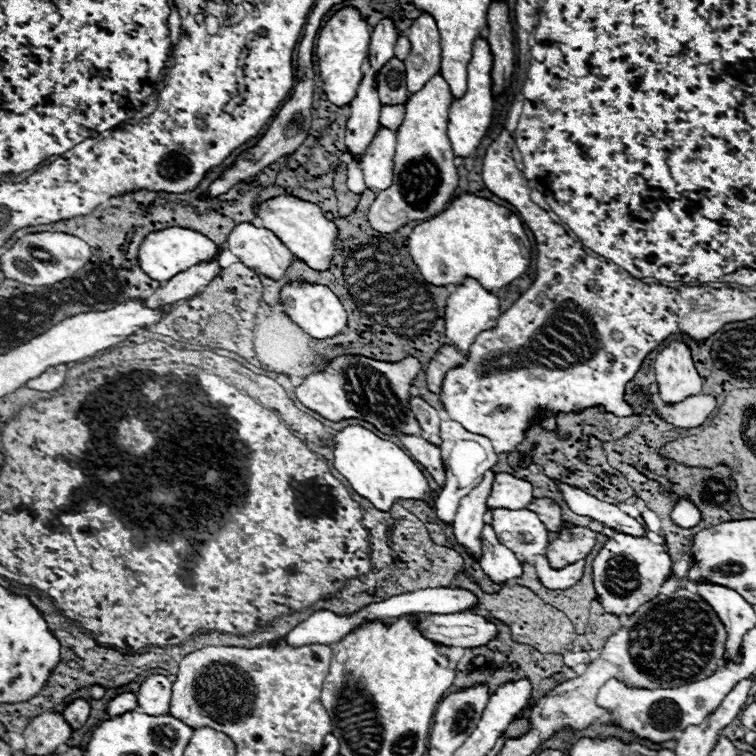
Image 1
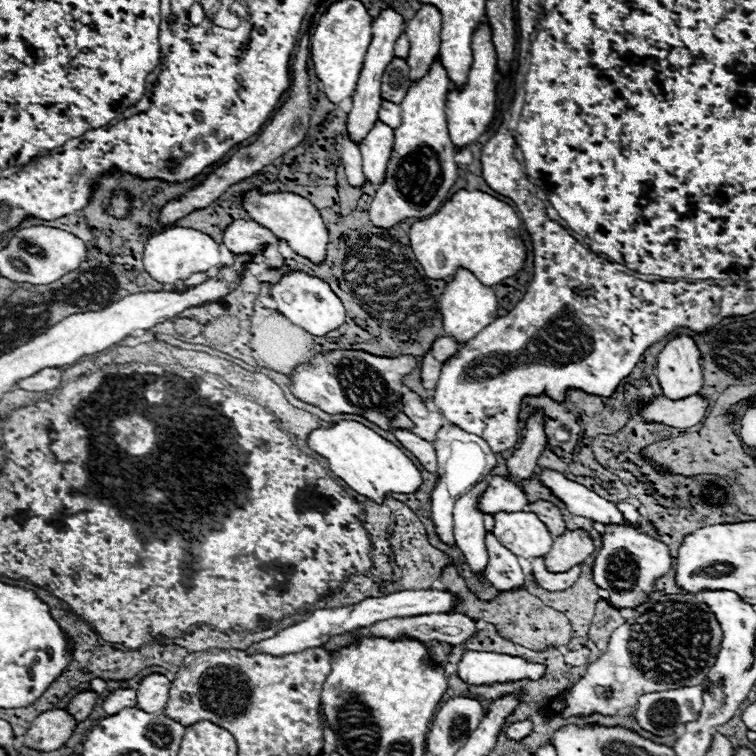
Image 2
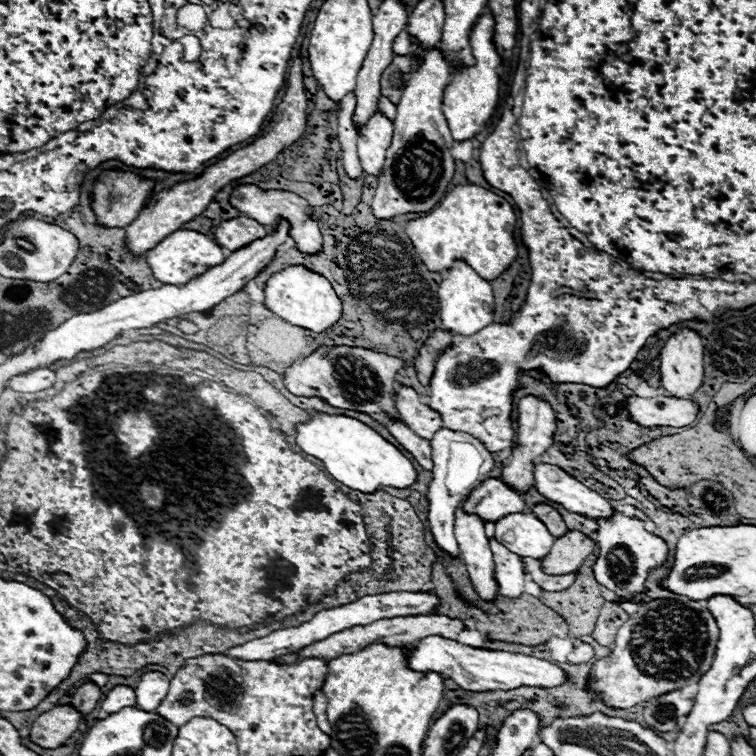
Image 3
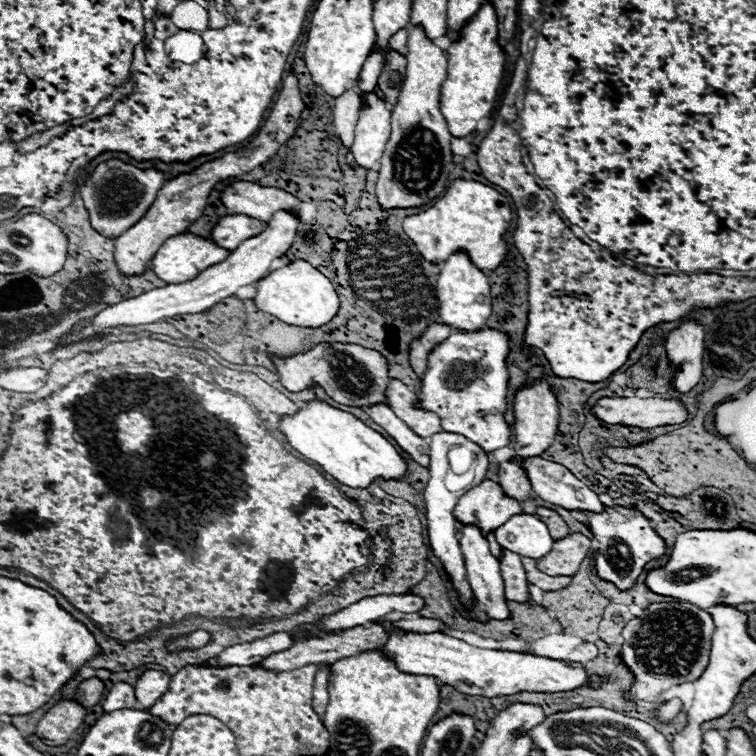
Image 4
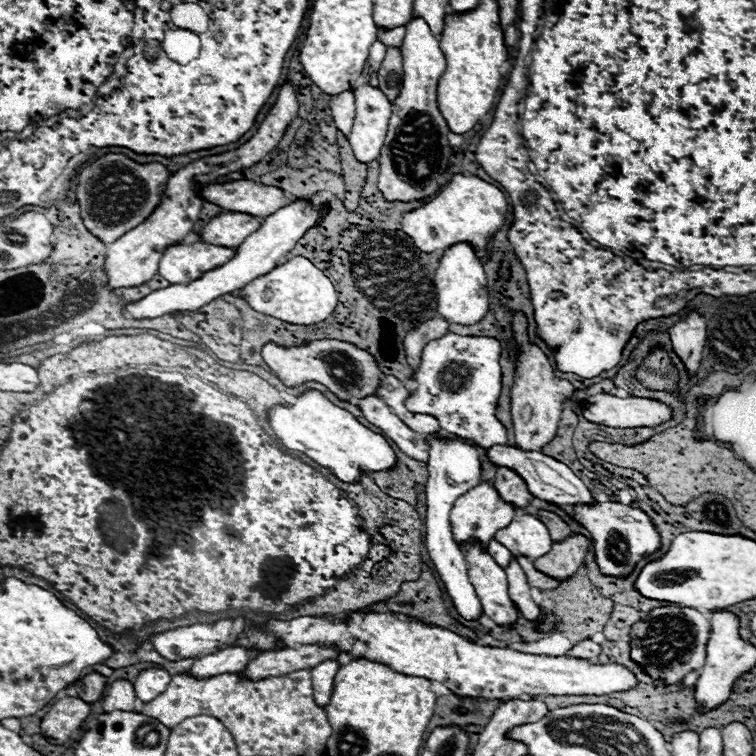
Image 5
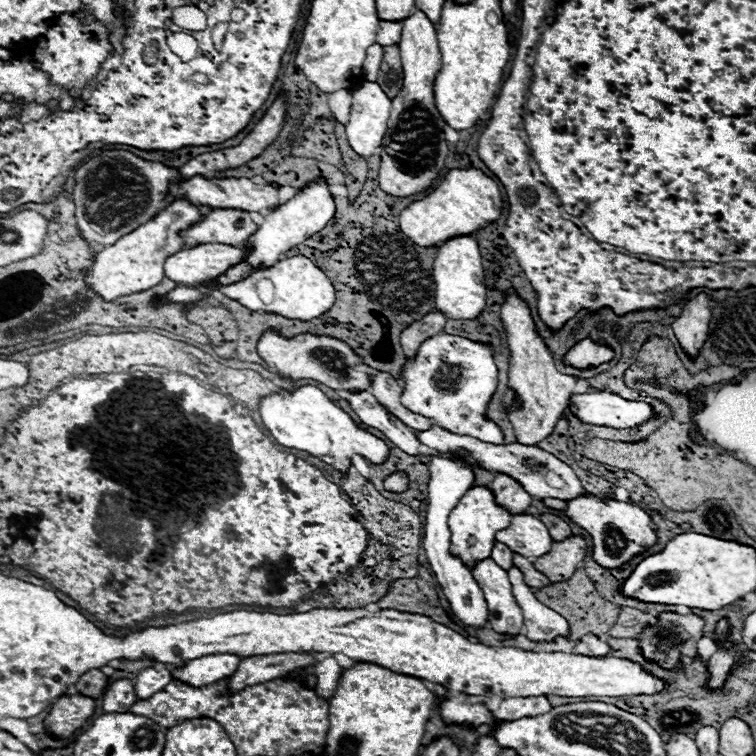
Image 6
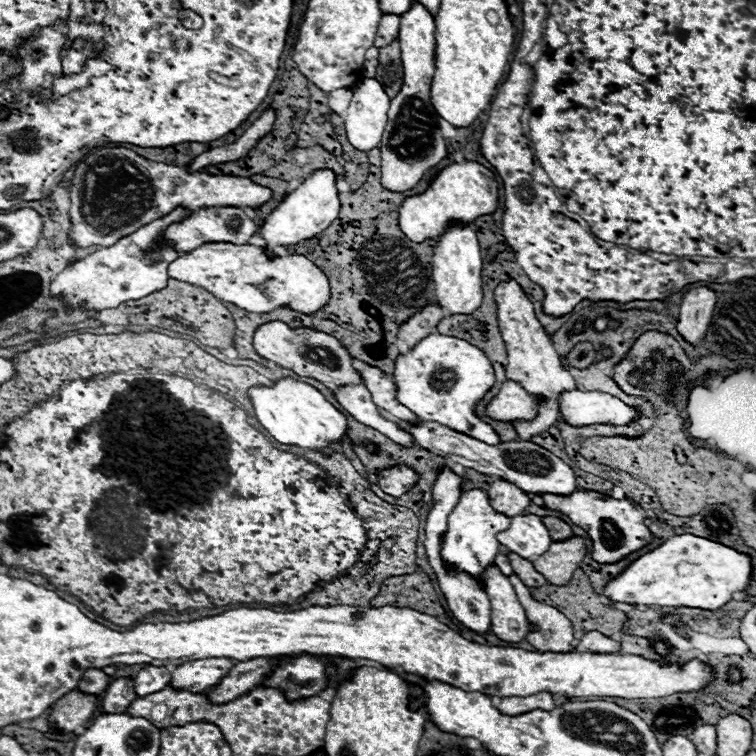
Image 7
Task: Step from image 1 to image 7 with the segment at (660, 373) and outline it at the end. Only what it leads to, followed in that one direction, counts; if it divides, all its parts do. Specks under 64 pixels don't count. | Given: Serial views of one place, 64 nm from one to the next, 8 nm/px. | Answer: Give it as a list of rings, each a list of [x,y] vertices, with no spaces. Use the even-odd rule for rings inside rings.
[[[698,286],[684,292],[676,328],[686,342],[696,344],[704,338],[704,332],[708,330],[714,314],[714,306],[716,306],[716,292],[712,292],[706,286]]]

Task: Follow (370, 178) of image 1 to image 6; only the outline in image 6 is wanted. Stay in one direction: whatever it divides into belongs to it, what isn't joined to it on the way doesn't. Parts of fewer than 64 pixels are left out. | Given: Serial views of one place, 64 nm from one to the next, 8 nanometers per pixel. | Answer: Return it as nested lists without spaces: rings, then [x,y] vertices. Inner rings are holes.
[[[364,80],[360,88],[352,90],[352,110],[350,122],[346,124],[346,136],[356,154],[364,158],[380,154],[388,116],[390,98],[380,84]]]

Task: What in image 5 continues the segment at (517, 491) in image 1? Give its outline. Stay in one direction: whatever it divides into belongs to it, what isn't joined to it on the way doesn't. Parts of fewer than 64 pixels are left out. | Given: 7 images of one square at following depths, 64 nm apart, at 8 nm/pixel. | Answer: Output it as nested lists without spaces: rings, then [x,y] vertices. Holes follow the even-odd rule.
[[[482,482],[480,486],[474,486],[472,490],[468,490],[468,494],[462,494],[456,500],[456,506],[452,508],[452,532],[458,544],[462,544],[468,538],[476,538],[484,546],[484,550],[488,550],[488,544],[494,538],[494,534],[508,526],[508,522],[512,522],[514,516],[516,508],[504,502],[492,484]]]

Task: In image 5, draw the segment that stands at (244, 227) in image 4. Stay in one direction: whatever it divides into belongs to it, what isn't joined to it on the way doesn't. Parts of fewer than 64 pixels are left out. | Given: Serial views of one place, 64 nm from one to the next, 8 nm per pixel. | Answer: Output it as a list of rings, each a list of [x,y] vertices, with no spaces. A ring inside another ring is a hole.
[[[222,212],[210,218],[210,222],[202,228],[200,240],[216,246],[238,248],[252,232],[260,228],[260,222],[250,214],[232,214]]]

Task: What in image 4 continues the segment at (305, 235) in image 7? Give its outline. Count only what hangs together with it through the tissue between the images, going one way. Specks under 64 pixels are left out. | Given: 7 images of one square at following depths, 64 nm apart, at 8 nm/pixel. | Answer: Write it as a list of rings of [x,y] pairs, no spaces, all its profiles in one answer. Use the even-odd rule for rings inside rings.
[[[280,210],[272,216],[272,220],[266,224],[266,230],[262,234],[256,234],[256,236],[248,238],[246,242],[242,242],[236,250],[232,250],[232,254],[224,262],[210,266],[208,270],[204,270],[204,274],[196,276],[192,282],[184,282],[182,286],[168,284],[164,288],[144,292],[138,298],[122,300],[120,304],[106,308],[92,322],[86,322],[86,324],[94,324],[100,328],[114,328],[118,324],[138,326],[138,324],[152,324],[152,322],[158,322],[162,318],[170,318],[170,316],[178,316],[178,314],[204,312],[210,306],[218,304],[220,300],[234,296],[240,286],[248,286],[248,284],[264,278],[270,272],[270,262],[274,258],[280,258],[284,252],[288,252],[294,238],[298,236],[300,224],[302,224],[302,218],[294,216],[292,212]]]

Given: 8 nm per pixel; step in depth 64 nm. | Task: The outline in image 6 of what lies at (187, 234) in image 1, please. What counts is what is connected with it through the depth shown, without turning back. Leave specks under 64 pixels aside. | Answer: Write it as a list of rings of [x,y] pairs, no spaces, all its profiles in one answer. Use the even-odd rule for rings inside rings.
[[[198,244],[194,248],[186,248],[174,256],[170,256],[164,264],[166,278],[196,286],[202,282],[216,280],[230,266],[242,262],[246,258],[246,248],[228,246],[228,244]]]

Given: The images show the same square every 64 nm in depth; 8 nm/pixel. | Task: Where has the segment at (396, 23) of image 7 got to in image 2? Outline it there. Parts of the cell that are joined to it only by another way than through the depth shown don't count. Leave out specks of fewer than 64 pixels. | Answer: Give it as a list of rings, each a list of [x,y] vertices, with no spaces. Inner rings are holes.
[[[402,32],[402,34],[400,34],[400,38],[396,40],[394,54],[396,54],[398,58],[406,58],[406,56],[408,56],[408,52],[410,52],[410,40],[408,40],[408,36]]]

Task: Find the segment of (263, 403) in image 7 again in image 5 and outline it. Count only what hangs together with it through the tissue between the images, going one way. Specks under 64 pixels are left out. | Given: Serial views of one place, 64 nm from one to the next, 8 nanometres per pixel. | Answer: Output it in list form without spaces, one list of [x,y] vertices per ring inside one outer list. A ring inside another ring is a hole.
[[[318,390],[302,392],[290,406],[272,406],[268,410],[268,424],[288,450],[304,452],[320,466],[330,468],[332,474],[342,482],[356,482],[362,474],[362,468],[372,472],[388,470],[396,462],[396,454],[384,436],[362,426],[350,412],[332,404]]]

